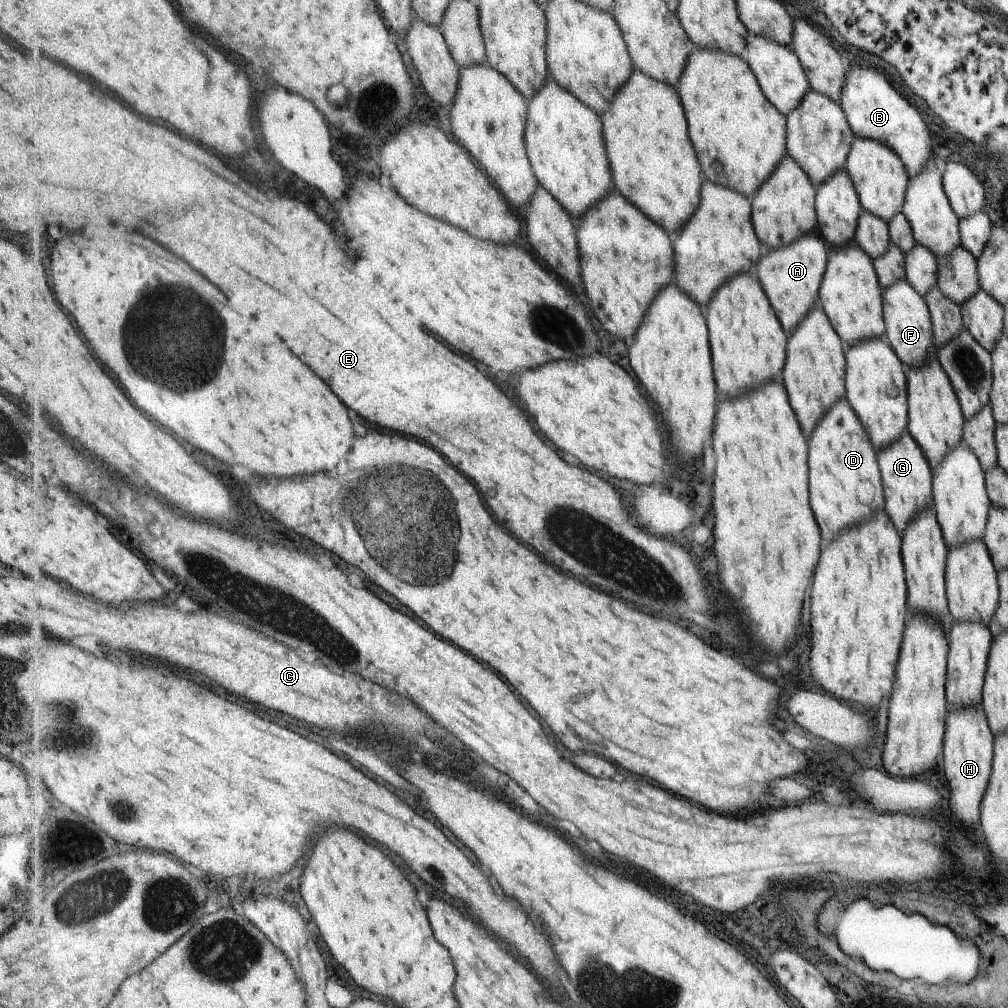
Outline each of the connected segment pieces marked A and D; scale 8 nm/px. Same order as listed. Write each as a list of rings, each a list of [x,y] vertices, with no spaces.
[[[817,231],[799,238],[795,244],[777,250],[766,249],[763,260],[757,264],[755,274],[766,289],[775,314],[788,334],[799,328],[807,314],[813,312],[815,298],[820,298],[823,278],[827,272],[827,264],[830,263],[830,253],[829,244]]]
[[[847,398],[839,400],[835,408],[827,412],[827,416],[819,422],[811,438],[808,438],[808,444],[810,445],[811,506],[815,508],[815,516],[822,529],[823,545],[825,545],[825,542],[831,540],[835,542],[835,538],[843,536],[843,532],[861,526],[881,513],[884,510],[885,490],[881,490],[881,480],[879,480],[877,449],[871,442],[870,433],[867,432]]]

